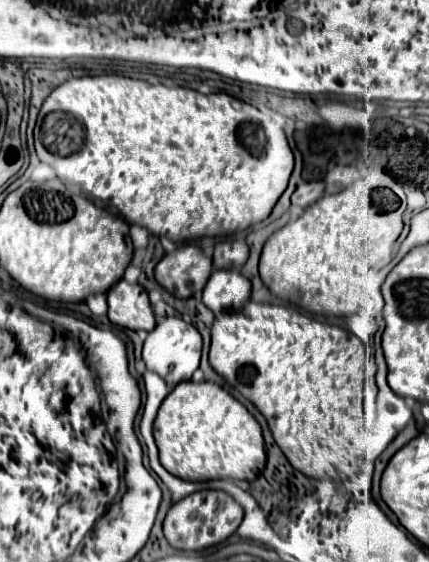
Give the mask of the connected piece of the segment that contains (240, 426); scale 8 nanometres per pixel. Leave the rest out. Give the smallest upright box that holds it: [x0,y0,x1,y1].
[153,381,265,481]

